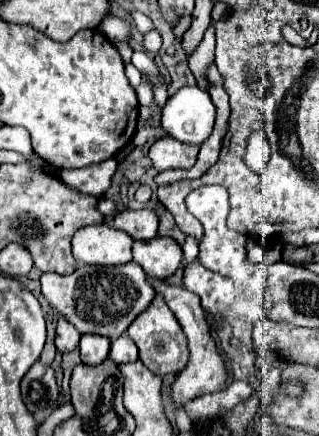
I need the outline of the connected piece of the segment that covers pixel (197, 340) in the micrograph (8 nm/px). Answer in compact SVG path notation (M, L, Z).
M156 280L152 286L158 294L162 294L166 298L170 310L176 314L176 318L178 318L178 322L180 322L186 338L188 338L188 348L190 348L190 360L188 360L186 368L180 370L180 374L176 374L176 378L172 382L172 400L178 406L182 406L182 404L188 404L190 400L204 396L204 394L214 394L214 392L226 390L228 374L226 374L224 356L218 350L214 338L210 336L210 328L206 324L206 314L200 306L200 298L196 298L196 294L192 294L186 288L176 288L176 286L170 286L166 282Z

